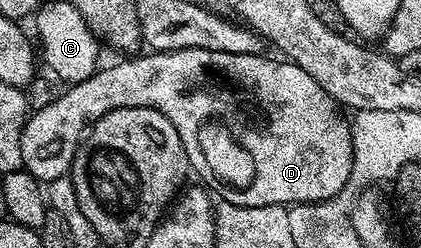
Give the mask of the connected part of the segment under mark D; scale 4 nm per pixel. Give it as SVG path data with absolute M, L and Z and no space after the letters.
M202 48L161 50L121 57L124 58L121 62L105 70L97 68L88 79L71 83L65 94L58 95L41 110L33 109L29 113L24 119L20 141L22 167L42 184L65 177L72 169L82 132L87 131L96 119L106 116L111 110L145 106L162 112L162 116L174 124L184 145L191 173L197 174L201 178L197 179L223 201L258 208L259 205L287 207L295 203L330 200L350 180L354 148L349 119L344 119L345 111L340 103L324 91L322 84L318 84L310 72L302 72L302 68L293 62L268 57L264 54L210 52Z

